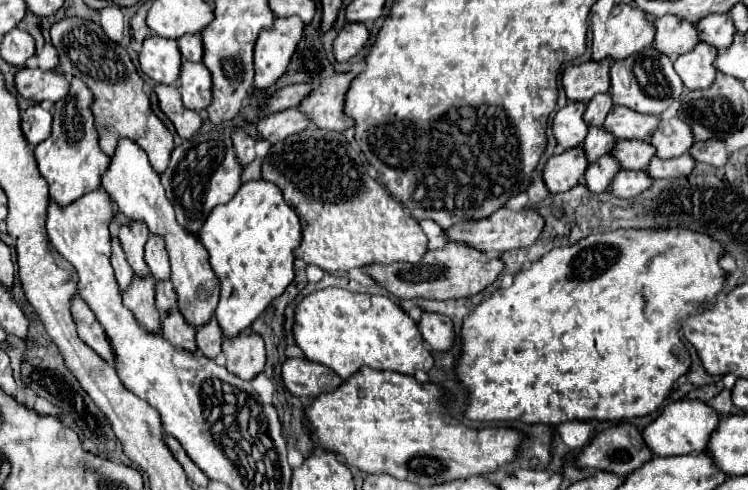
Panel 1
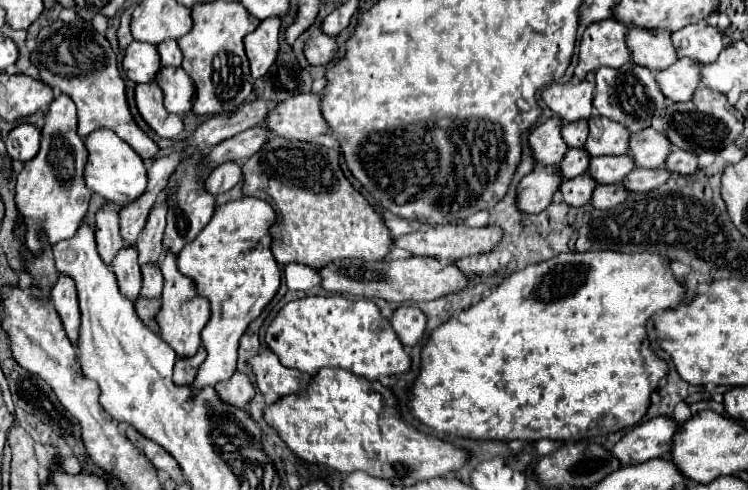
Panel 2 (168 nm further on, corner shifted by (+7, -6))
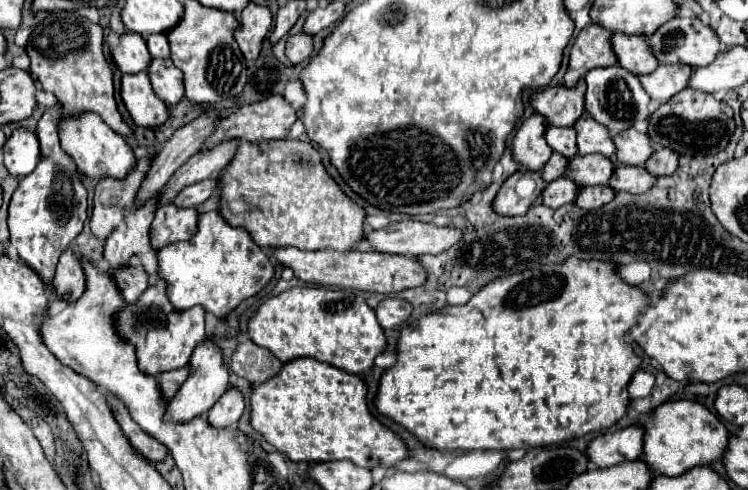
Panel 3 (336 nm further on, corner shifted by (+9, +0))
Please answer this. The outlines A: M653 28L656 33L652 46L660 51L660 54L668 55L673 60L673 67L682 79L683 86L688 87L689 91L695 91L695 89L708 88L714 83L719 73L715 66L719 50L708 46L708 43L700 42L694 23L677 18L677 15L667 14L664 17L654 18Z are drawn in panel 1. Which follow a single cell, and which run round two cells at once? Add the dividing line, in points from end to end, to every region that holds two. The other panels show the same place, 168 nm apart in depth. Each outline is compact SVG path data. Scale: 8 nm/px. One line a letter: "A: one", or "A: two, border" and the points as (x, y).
A: two, border (701, 42), (698, 42), (690, 50), (680, 54), (673, 60)

